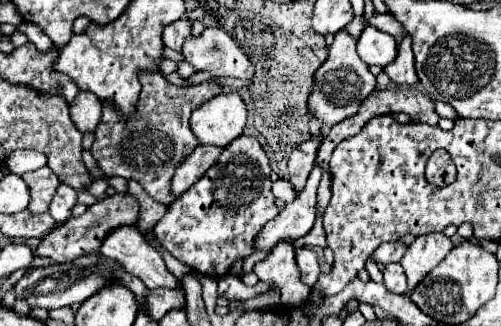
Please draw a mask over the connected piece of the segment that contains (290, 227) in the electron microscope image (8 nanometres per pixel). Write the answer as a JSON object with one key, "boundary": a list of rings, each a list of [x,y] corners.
{"boundary":[[[311,169],[305,189],[297,195],[297,199],[273,219],[269,221],[259,237],[255,237],[253,251],[269,251],[283,239],[299,239],[307,235],[315,221],[315,197],[321,181],[321,169]]]}

